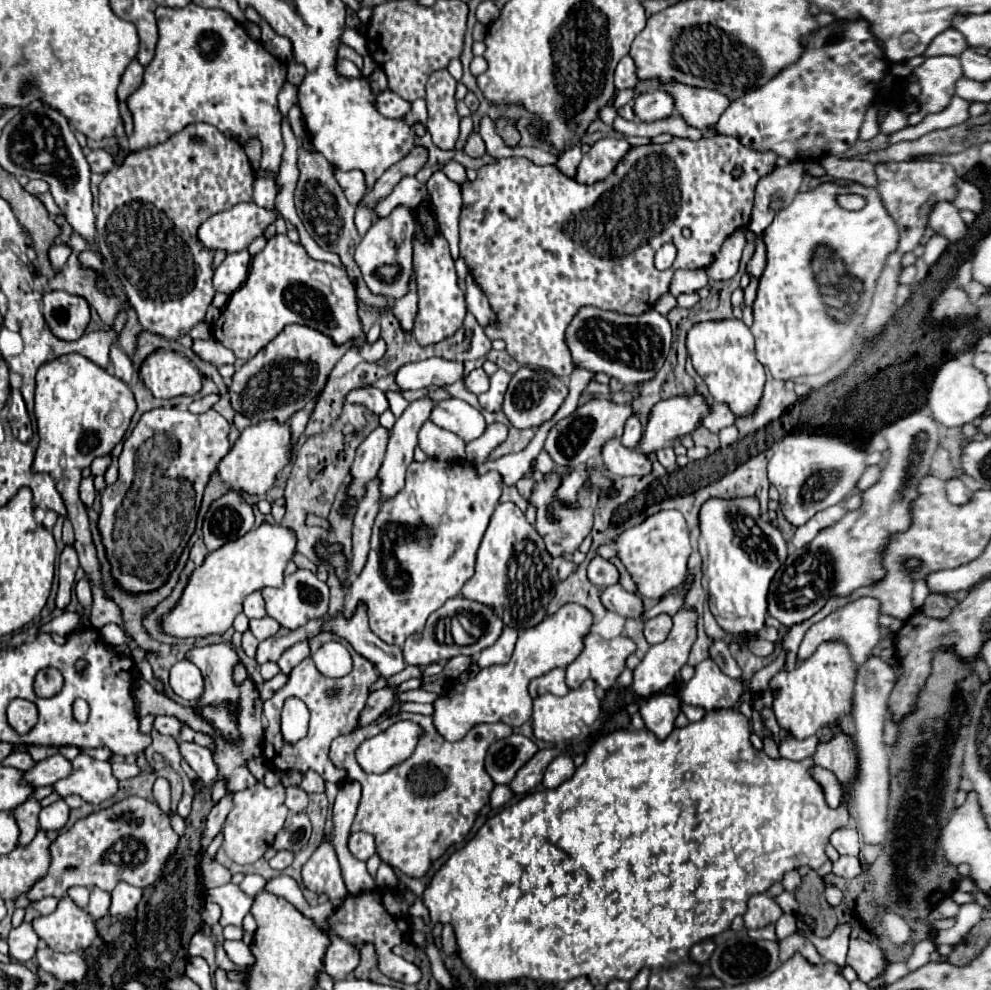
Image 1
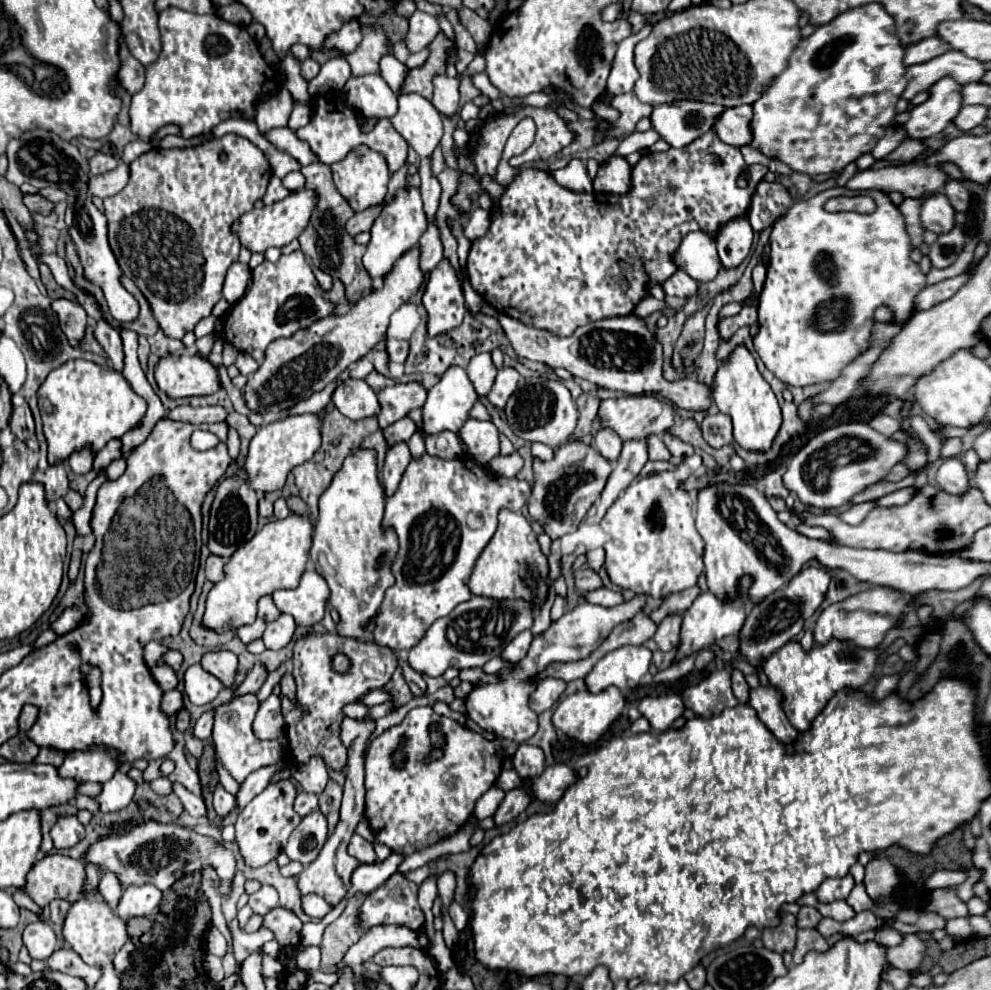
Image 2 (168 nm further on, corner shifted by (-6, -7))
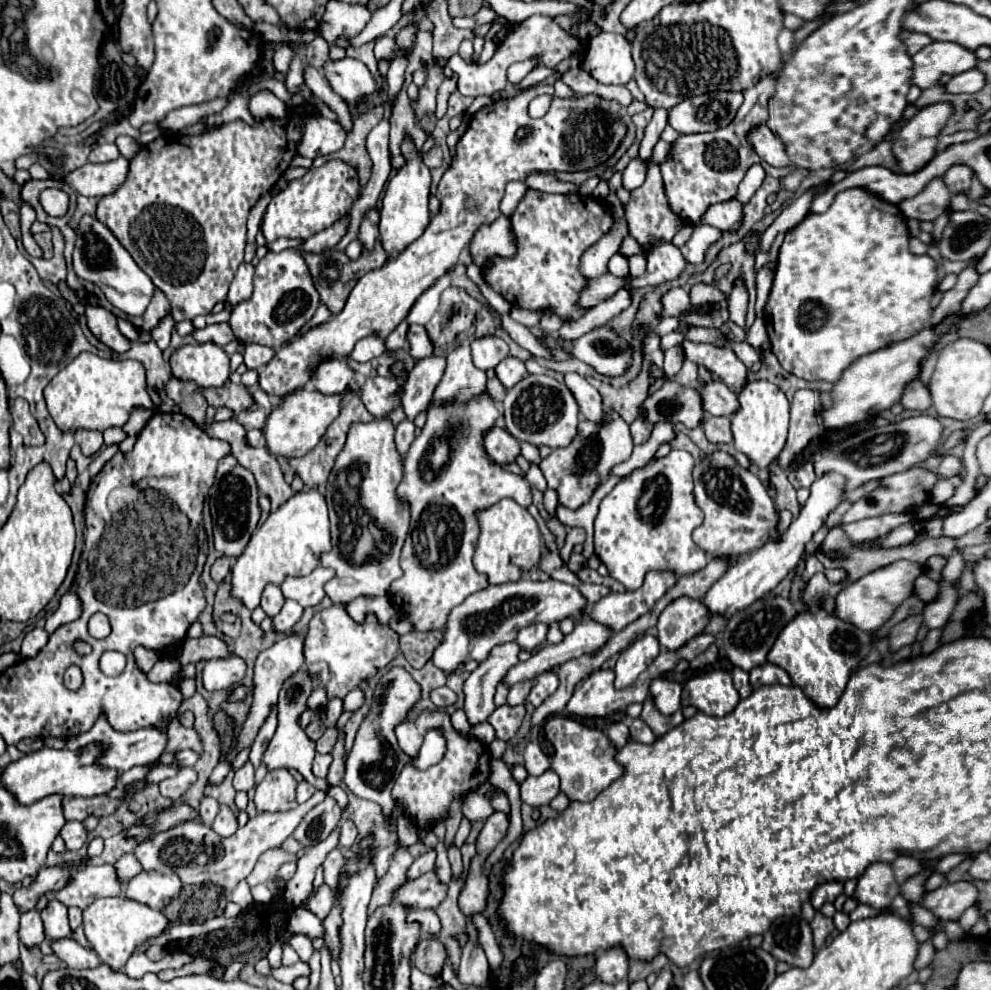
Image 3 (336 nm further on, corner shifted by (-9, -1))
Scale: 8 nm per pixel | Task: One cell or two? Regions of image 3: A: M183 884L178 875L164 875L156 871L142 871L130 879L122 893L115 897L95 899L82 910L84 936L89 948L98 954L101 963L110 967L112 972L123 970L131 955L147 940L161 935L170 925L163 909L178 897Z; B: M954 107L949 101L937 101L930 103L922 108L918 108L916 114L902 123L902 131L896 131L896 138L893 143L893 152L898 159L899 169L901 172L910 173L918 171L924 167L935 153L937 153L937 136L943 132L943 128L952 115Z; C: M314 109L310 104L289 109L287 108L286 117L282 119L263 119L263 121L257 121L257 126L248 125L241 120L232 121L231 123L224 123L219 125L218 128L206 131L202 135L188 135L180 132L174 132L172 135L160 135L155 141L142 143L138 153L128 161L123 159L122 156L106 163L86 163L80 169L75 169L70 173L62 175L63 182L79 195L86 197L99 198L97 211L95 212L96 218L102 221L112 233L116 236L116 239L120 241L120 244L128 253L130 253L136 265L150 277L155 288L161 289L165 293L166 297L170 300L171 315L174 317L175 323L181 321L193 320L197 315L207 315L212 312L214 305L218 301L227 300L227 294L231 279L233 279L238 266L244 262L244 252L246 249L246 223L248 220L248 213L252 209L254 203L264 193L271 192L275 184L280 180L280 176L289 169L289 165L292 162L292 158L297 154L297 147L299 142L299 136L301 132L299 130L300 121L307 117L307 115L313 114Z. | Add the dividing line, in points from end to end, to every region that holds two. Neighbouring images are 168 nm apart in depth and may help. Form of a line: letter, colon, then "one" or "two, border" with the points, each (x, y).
A: two, border (122, 894), (151, 908), (162, 910)
B: one
C: two, border (129, 161), (128, 172), (121, 185), (110, 194), (98, 197)

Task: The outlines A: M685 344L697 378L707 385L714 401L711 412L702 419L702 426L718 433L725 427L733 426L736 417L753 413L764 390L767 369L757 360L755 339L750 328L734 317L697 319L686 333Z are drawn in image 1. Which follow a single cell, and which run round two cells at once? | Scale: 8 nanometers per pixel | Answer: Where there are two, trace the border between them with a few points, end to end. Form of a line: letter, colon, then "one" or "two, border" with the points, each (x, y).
A: two, border (714, 403), (723, 402), (735, 417)

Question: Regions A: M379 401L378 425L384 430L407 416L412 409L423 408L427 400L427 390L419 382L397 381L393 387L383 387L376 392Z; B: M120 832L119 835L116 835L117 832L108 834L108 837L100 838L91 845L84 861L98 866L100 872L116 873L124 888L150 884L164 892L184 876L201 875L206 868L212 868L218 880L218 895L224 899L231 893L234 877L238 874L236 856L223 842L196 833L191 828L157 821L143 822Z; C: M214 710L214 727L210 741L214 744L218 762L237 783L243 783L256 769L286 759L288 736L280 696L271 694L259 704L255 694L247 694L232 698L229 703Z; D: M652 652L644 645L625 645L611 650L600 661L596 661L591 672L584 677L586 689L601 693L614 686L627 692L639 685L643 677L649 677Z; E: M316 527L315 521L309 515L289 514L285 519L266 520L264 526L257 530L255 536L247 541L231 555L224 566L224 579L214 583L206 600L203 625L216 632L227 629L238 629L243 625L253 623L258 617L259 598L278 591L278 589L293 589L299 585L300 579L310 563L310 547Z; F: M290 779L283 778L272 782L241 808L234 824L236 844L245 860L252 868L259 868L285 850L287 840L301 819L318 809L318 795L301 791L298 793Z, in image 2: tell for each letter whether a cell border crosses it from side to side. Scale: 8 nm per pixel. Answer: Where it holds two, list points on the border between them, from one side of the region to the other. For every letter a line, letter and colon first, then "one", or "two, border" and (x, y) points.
A: one
B: one
C: two, border (260, 704), (255, 710), (251, 723), (252, 732), (262, 739), (273, 739), (285, 734)
D: one
E: one
F: two, border (298, 793), (293, 801), (293, 809), (301, 818)

